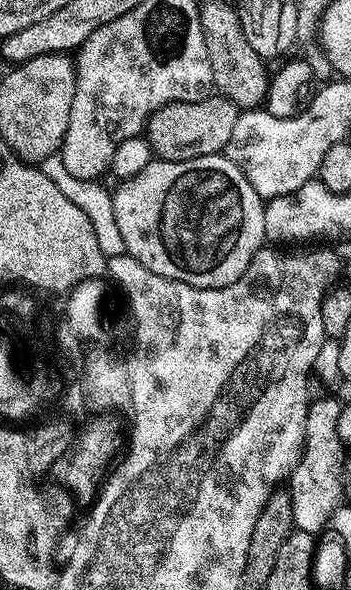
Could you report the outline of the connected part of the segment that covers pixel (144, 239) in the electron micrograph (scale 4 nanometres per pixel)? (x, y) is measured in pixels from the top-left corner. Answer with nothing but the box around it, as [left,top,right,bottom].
[112,153,266,290]

